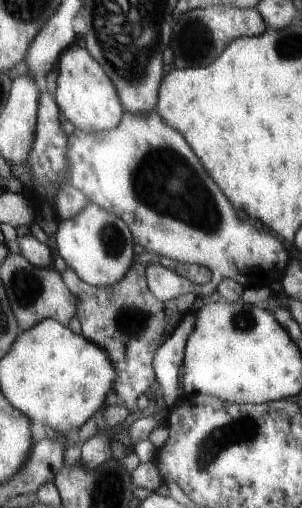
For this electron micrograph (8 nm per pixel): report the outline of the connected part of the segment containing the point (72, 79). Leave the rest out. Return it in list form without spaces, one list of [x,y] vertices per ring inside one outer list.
[[[68,47],[60,58],[60,67],[57,67],[57,87],[55,100],[60,111],[63,111],[63,119],[67,119],[76,130],[84,133],[101,133],[114,129],[124,118],[125,111],[120,101],[118,89],[114,81],[110,79],[104,67],[80,47]]]

